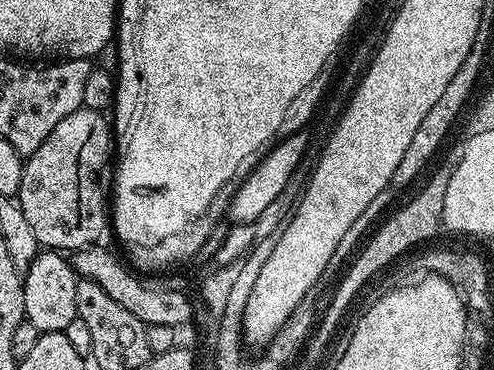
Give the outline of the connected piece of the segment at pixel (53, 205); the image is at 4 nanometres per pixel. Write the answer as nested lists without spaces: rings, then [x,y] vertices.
[[[79,107],[76,113],[68,113],[68,117],[64,117],[64,121],[60,121],[60,125],[56,125],[56,129],[52,129],[52,133],[48,133],[48,137],[44,141],[44,145],[40,145],[40,149],[36,149],[36,153],[25,156],[22,165],[22,176],[20,177],[20,189],[16,196],[16,202],[19,209],[24,213],[24,218],[29,222],[30,228],[36,233],[36,241],[43,248],[56,251],[59,253],[75,253],[83,248],[99,242],[102,230],[108,227],[108,203],[102,200],[102,191],[98,188],[98,170],[106,163],[106,158],[110,155],[110,127],[106,124],[107,116],[101,111],[93,111],[87,107]]]

